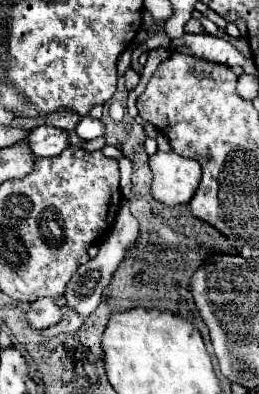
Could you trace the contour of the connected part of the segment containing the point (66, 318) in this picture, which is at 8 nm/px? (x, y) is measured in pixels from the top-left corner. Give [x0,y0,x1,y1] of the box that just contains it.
[45,307,83,337]

